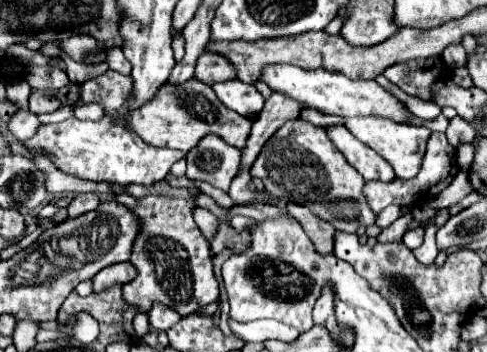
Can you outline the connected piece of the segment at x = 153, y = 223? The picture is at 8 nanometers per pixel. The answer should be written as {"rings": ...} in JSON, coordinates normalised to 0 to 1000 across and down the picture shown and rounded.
{"rings":[[[388,531],[388,543],[396,554],[388,565],[298,554],[269,594],[290,628],[265,736],[281,764],[281,787],[253,810],[253,849],[261,866],[281,872],[285,889],[302,889],[314,861],[335,861],[355,872],[372,901],[384,901],[409,872],[450,849],[450,804],[437,781],[433,724],[425,719],[429,690],[396,628],[396,594],[405,588],[400,560],[413,543],[405,531]]]}

